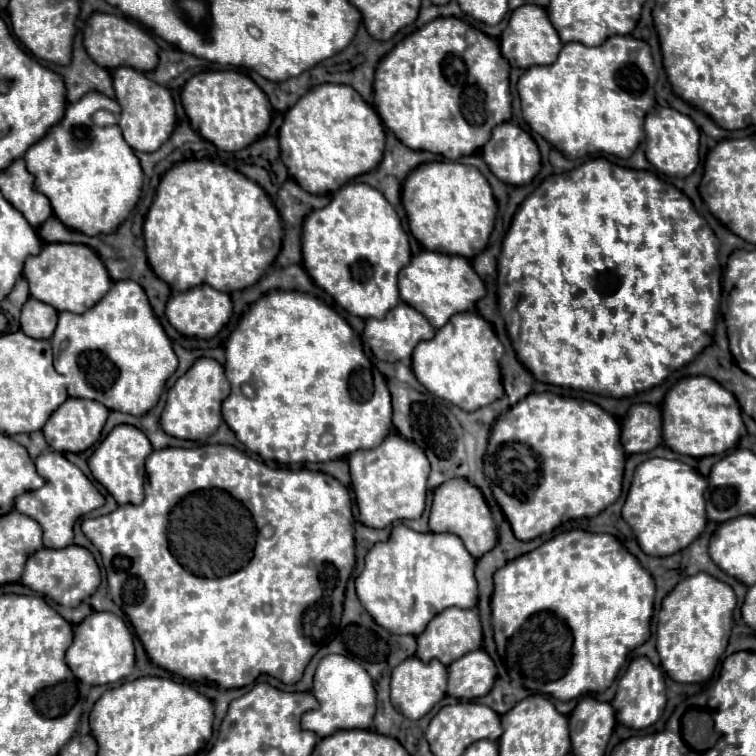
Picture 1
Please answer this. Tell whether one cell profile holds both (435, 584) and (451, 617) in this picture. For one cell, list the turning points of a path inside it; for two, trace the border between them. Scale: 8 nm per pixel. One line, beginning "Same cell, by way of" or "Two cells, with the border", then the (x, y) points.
Two cells, with the border (417, 637), (425, 630), (430, 620), (436, 614), (446, 610), (446, 608), (477, 609)

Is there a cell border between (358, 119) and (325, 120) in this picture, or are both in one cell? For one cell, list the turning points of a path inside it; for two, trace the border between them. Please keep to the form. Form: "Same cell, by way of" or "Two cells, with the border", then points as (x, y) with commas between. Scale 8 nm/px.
Same cell, by way of (356, 113)

